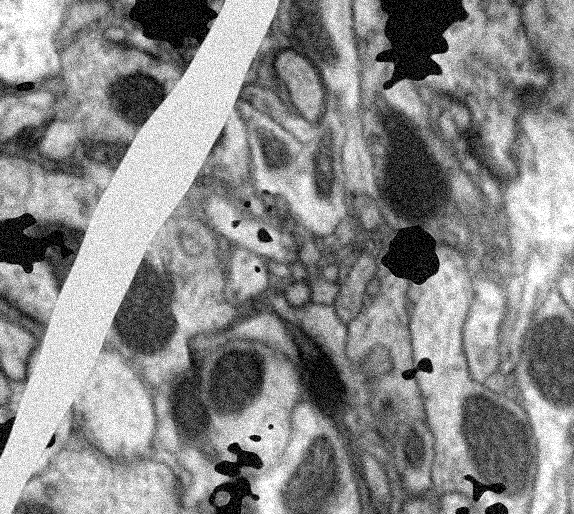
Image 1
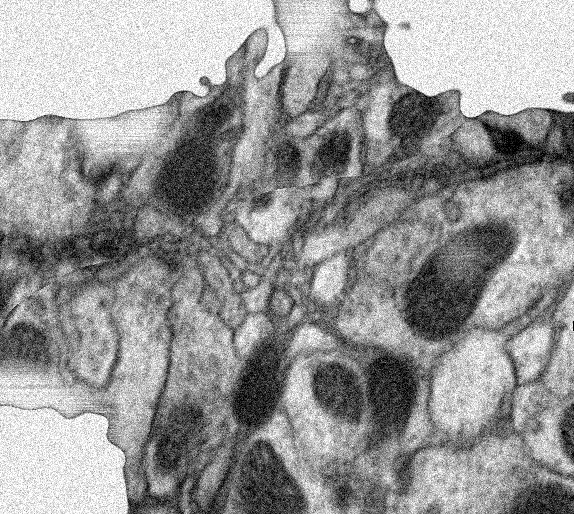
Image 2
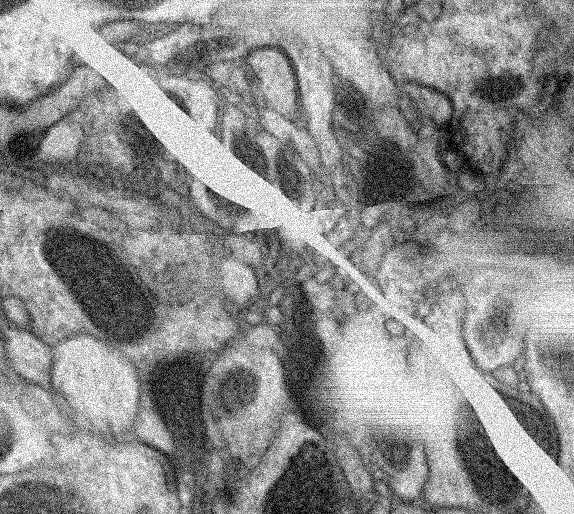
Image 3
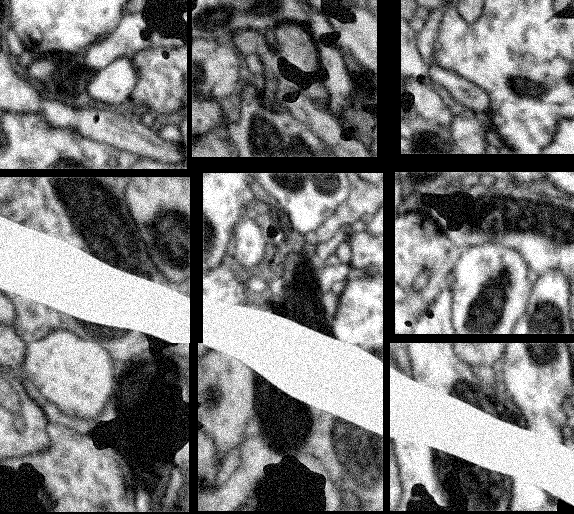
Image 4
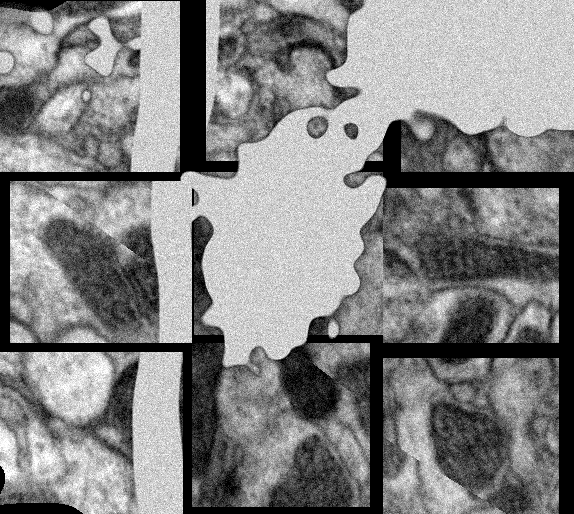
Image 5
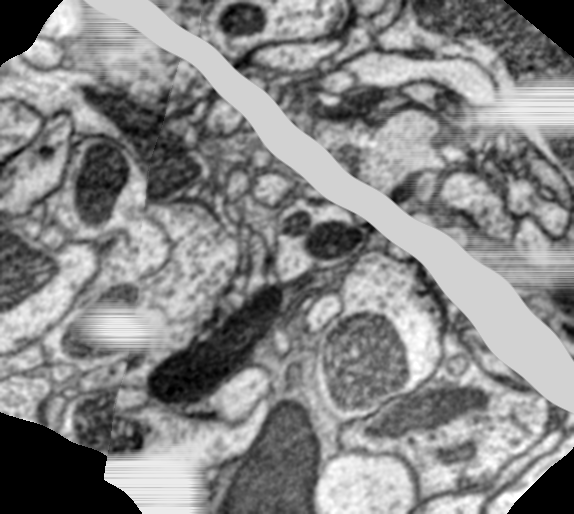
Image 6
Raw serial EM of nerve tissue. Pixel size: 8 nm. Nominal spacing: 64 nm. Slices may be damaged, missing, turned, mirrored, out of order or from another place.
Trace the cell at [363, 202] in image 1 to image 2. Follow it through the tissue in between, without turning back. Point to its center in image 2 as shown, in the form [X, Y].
[209, 226]

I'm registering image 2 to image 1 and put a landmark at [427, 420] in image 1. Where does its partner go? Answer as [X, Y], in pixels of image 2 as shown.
[152, 428]

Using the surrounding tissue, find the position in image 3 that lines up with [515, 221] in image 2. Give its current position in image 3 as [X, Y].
[47, 231]

